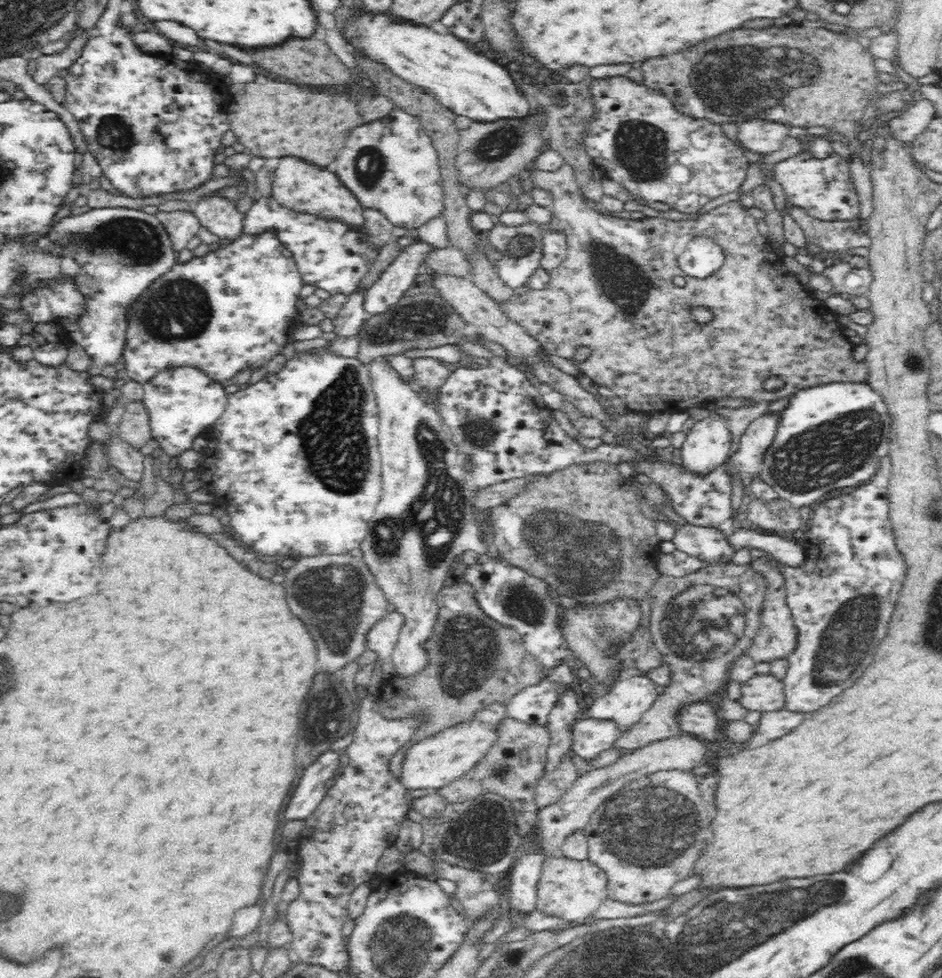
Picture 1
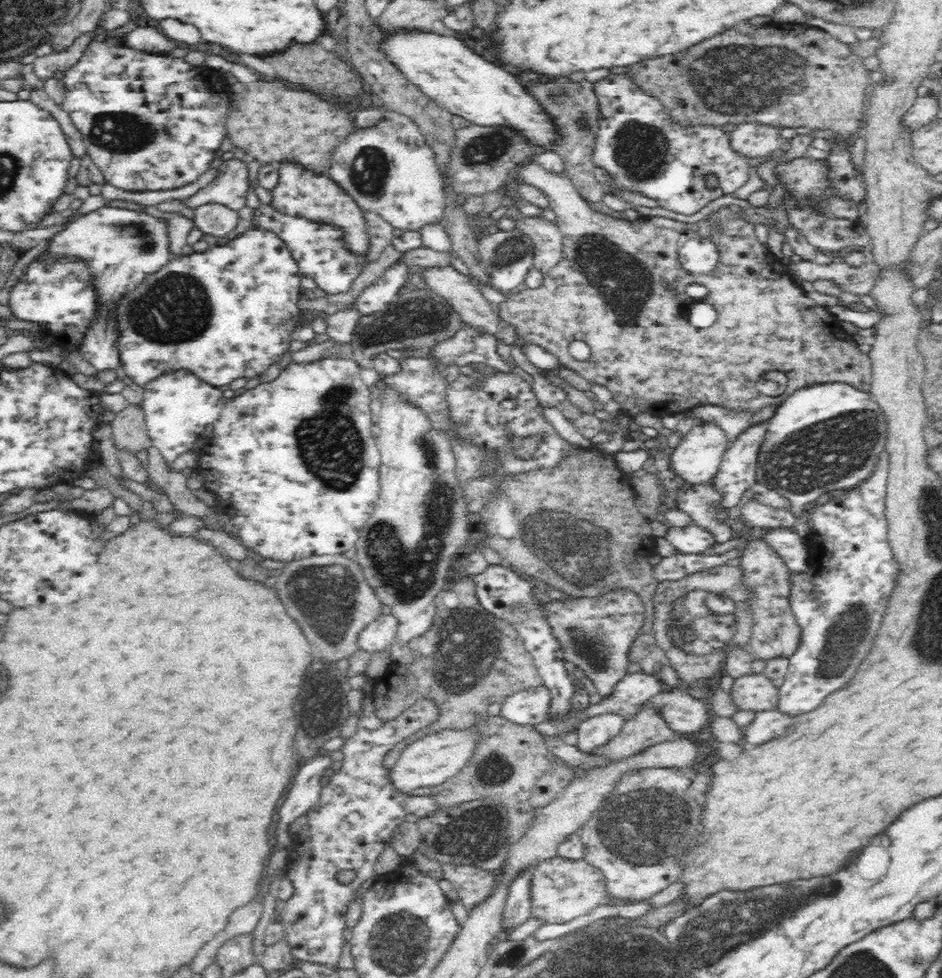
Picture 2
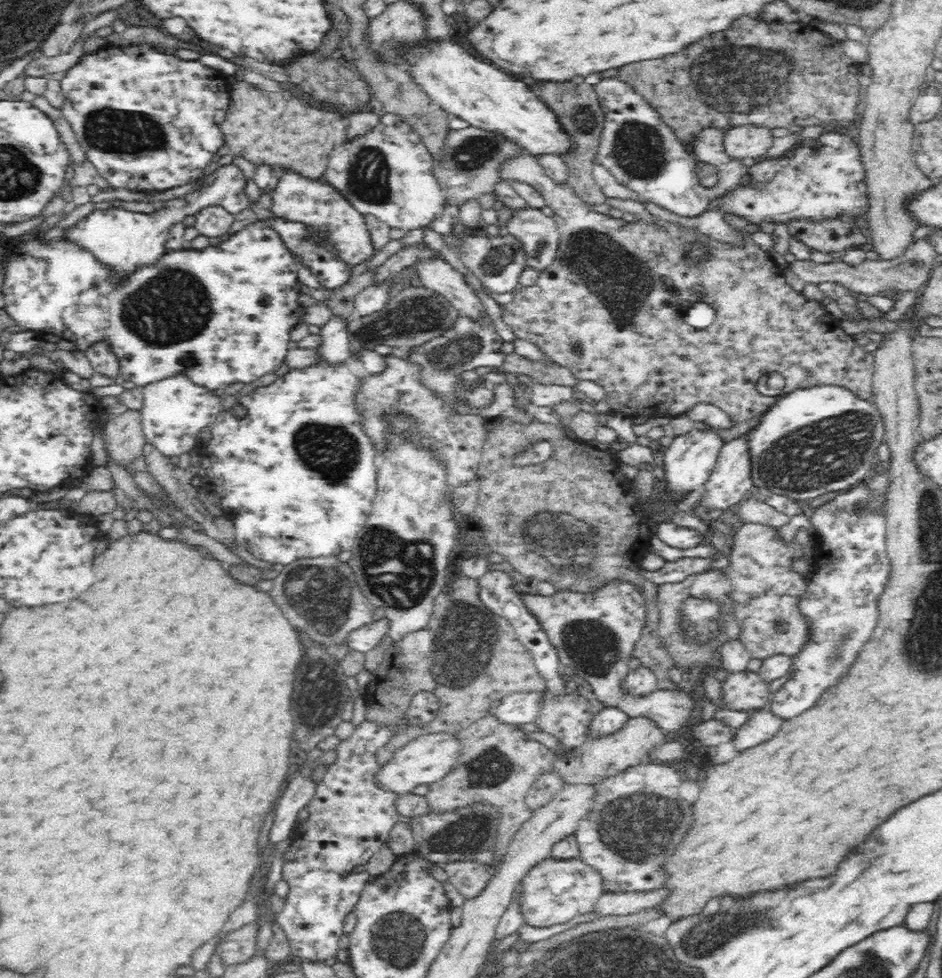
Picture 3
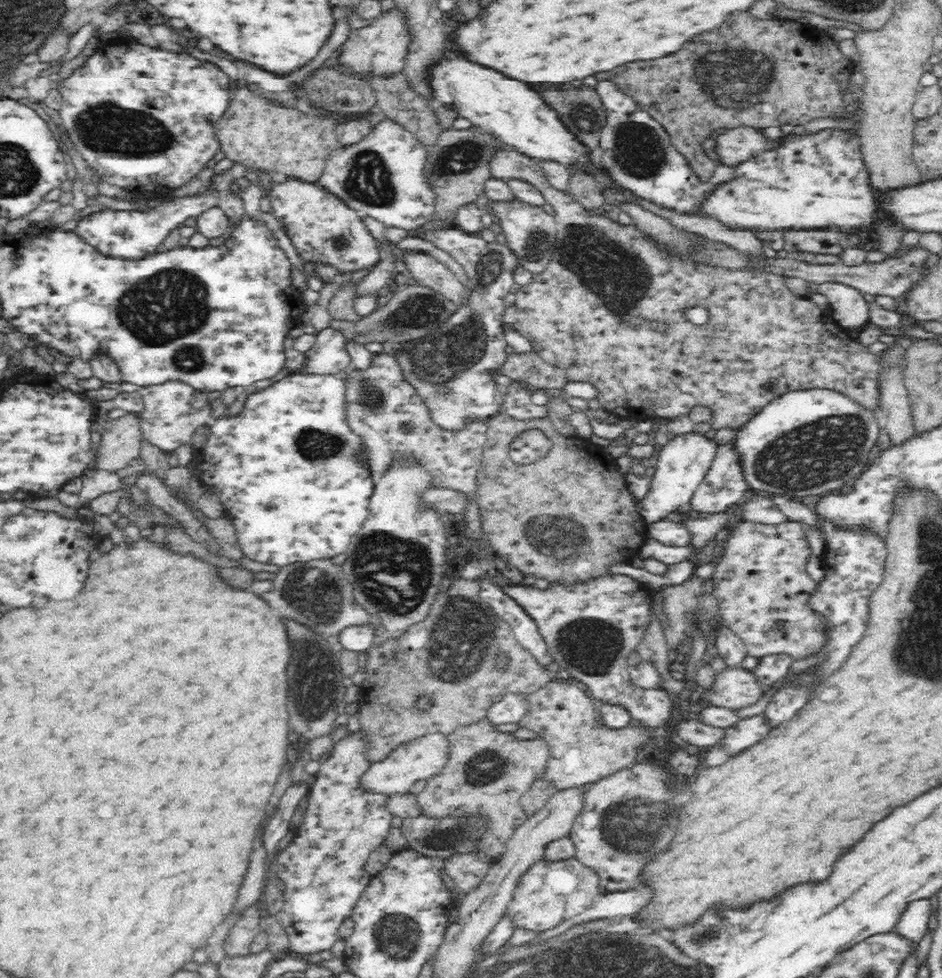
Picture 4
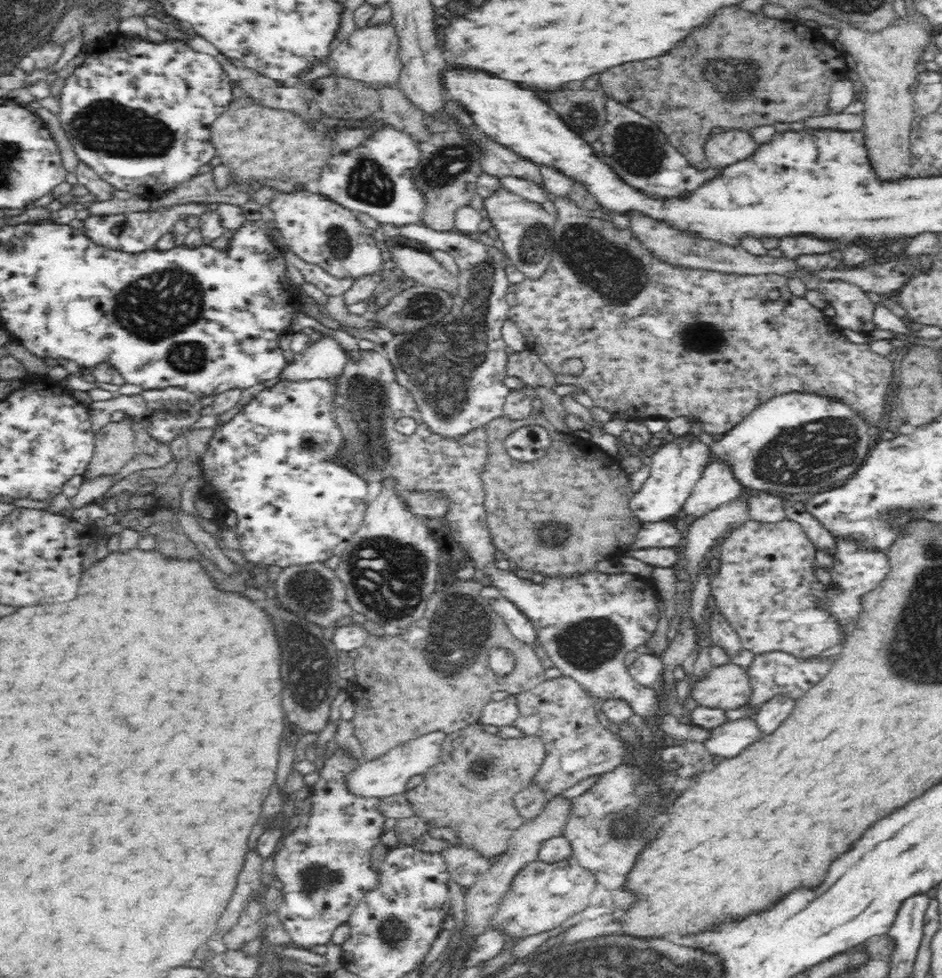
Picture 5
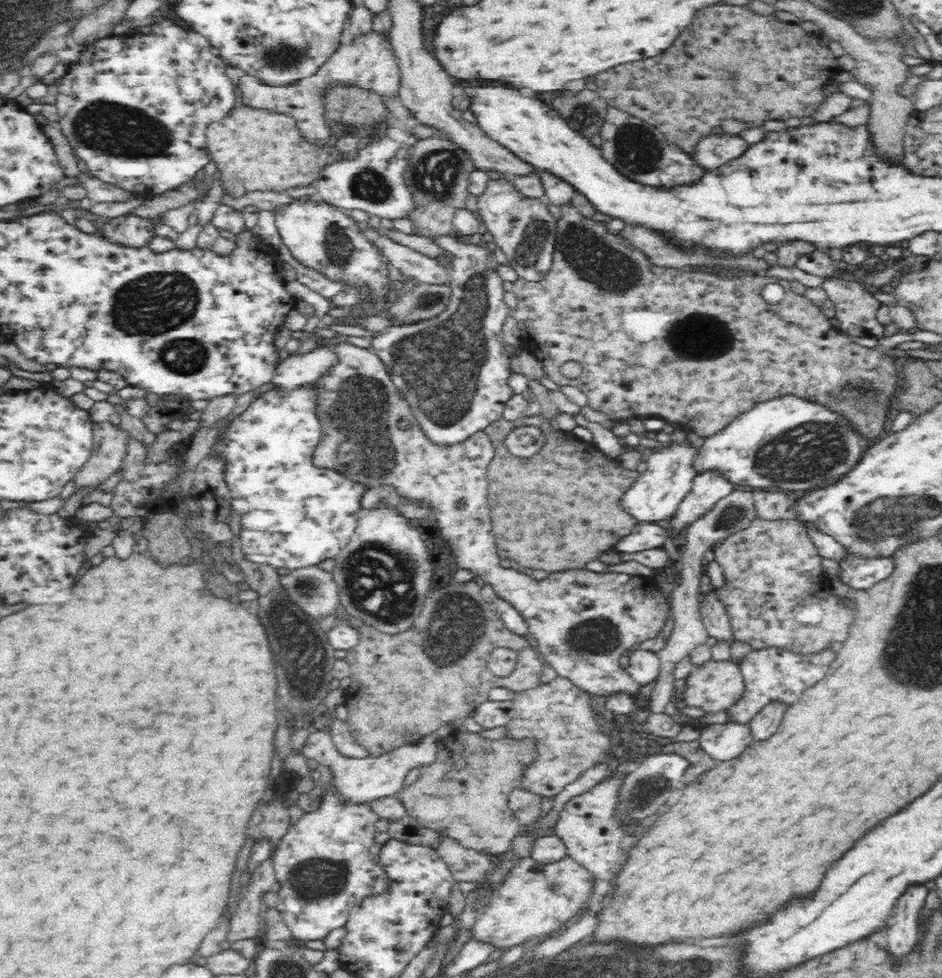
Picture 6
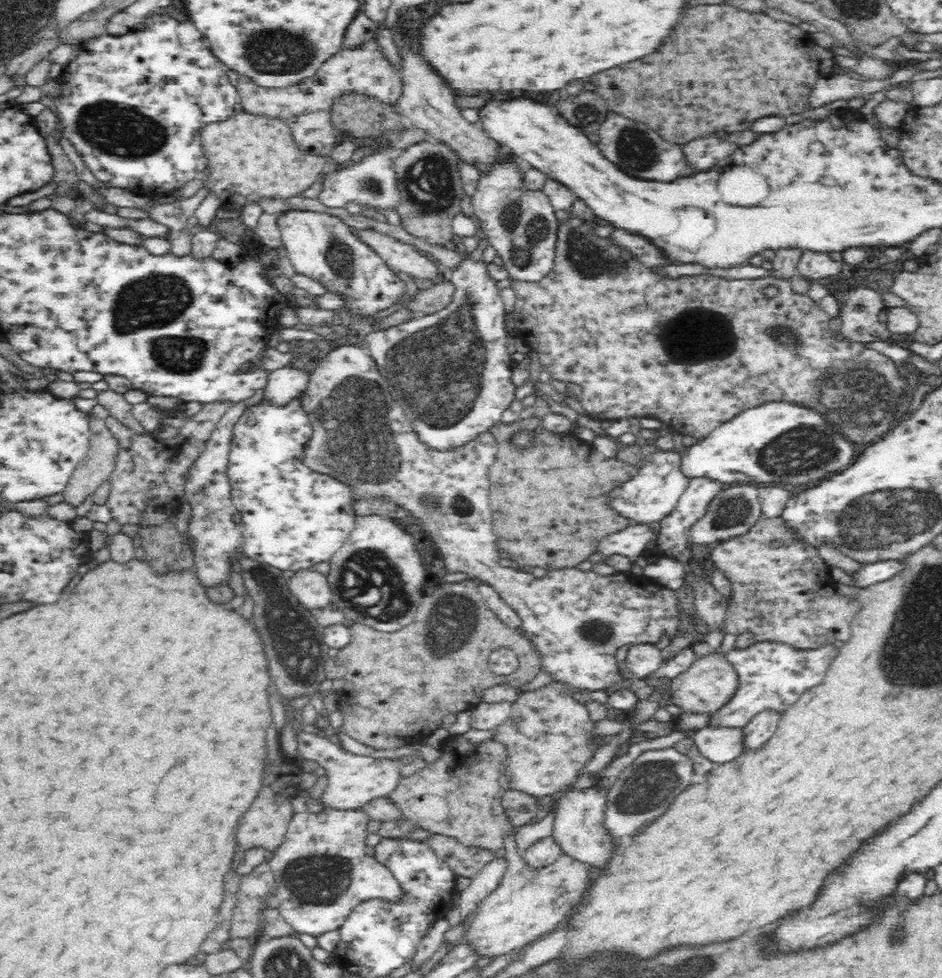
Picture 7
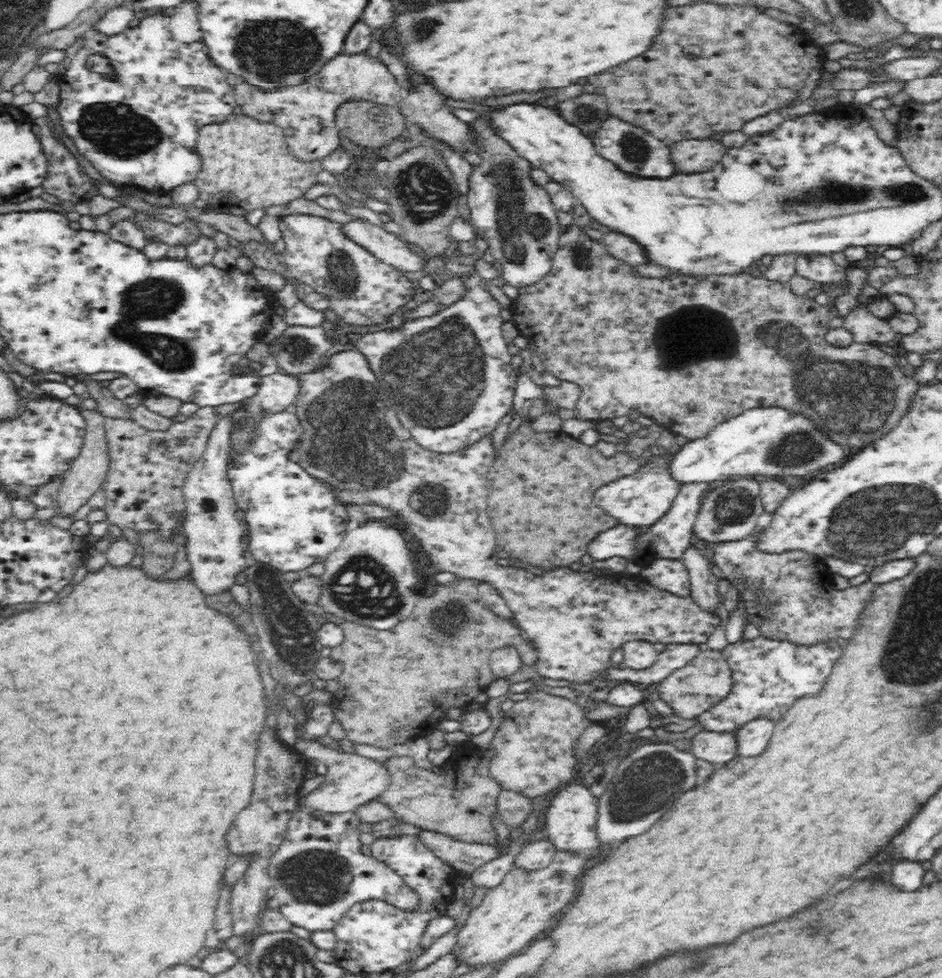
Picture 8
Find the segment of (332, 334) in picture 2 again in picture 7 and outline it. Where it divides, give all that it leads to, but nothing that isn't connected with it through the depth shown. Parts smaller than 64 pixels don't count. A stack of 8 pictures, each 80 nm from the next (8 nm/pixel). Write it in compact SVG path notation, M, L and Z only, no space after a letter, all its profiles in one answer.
M291 363L268 374L268 382L264 388L264 397L272 403L283 405L300 392L308 390L308 382L312 378L310 368L298 368Z

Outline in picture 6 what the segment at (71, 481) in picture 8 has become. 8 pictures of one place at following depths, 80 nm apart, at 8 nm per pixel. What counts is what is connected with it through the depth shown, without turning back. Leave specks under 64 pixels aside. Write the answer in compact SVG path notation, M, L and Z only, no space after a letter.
M93 422L94 448L88 462L84 464L83 470L75 475L75 490L85 486L92 486L103 483L108 477L122 470L124 458L128 454L131 434L125 429L124 424L120 427L107 422Z

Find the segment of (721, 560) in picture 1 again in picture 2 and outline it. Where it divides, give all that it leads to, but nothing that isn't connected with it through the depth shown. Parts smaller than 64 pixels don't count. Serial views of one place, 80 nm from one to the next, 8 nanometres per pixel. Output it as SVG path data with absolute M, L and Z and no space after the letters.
M694 524L684 528L668 527L664 538L684 554L704 554L718 546L715 534Z

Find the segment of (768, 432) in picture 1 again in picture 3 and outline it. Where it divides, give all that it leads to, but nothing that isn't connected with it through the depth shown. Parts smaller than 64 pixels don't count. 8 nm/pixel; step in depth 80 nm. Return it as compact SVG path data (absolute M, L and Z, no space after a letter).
M750 432L730 440L722 446L714 469L710 480L702 488L703 496L700 498L700 504L706 506L706 508L720 511L737 508L740 500L749 497L750 490L754 485L752 482Z

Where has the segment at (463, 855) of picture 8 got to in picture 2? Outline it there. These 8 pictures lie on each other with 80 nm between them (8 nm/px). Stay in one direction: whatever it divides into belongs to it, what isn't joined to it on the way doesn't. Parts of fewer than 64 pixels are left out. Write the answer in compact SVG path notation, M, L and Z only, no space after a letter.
M441 864L441 868L442 876L452 883L460 898L459 902L462 902L467 910L480 906L496 890L498 875L486 870L454 864Z

